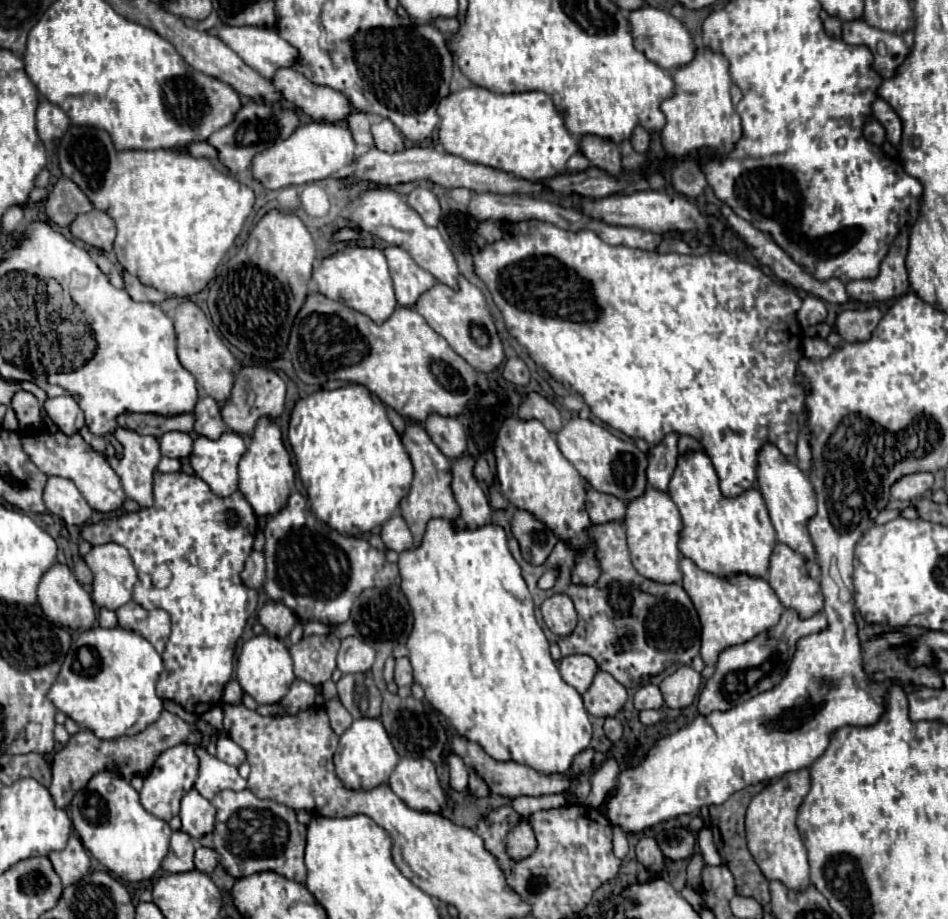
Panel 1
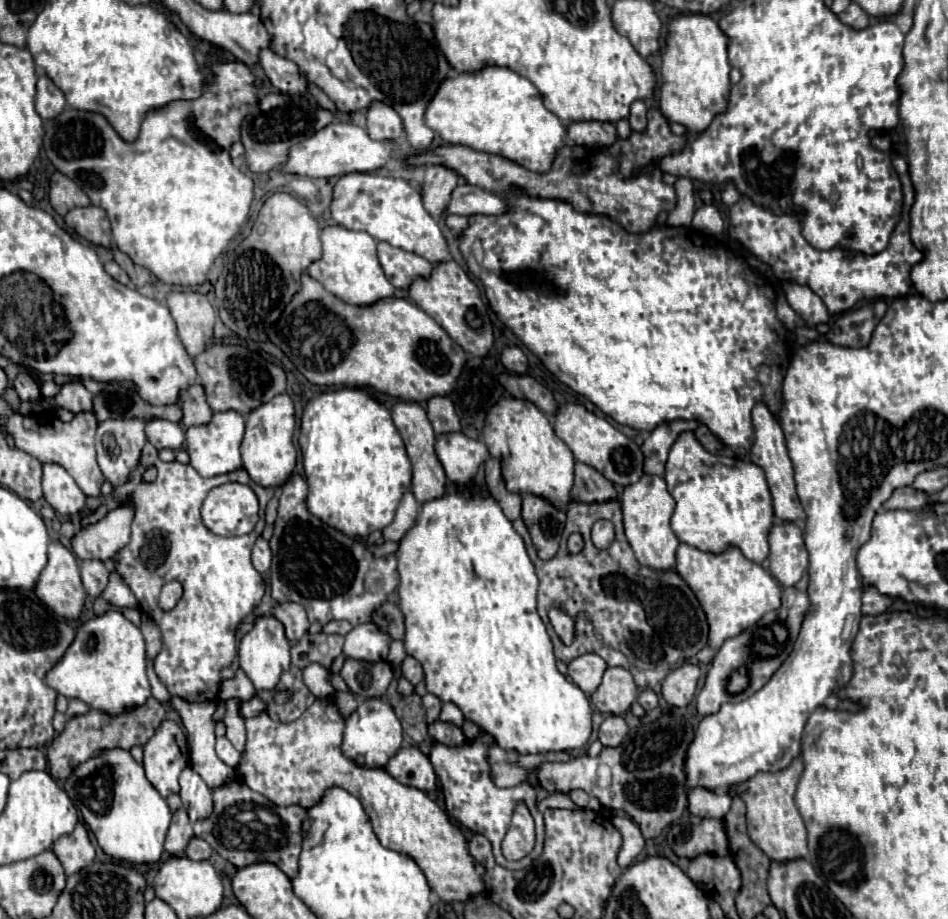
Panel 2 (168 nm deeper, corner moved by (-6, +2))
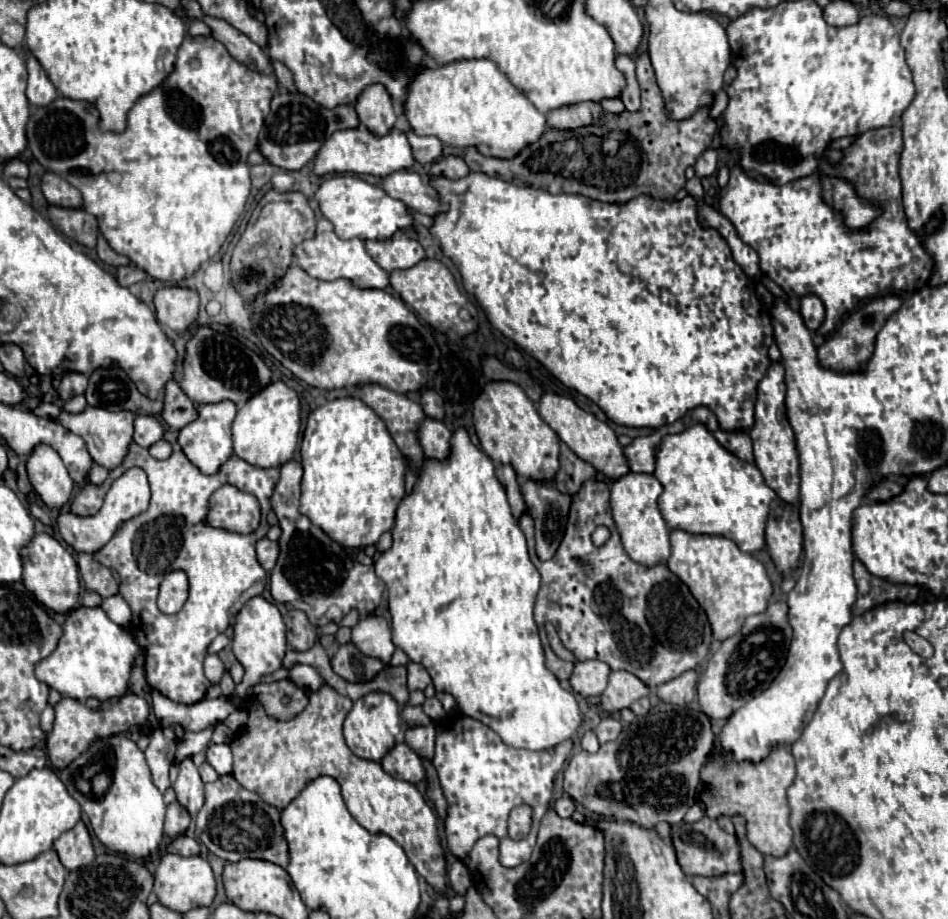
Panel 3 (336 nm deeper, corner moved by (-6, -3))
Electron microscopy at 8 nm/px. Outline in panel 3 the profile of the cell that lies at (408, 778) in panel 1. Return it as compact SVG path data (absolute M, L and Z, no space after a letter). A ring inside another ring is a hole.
M397 743L381 761L385 773L389 773L395 779L407 781L407 783L419 783L425 781L425 769L421 765L419 755L407 745Z

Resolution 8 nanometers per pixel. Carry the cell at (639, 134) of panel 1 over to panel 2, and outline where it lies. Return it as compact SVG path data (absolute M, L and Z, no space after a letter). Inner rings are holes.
M635 100L631 104L631 112L629 112L627 120L629 120L633 130L637 130L637 132L645 130L645 126L647 126L647 106L645 106L643 100Z

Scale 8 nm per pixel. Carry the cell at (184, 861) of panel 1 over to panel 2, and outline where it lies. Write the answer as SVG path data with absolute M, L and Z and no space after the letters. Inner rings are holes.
M179 808L179 810L173 812L171 826L169 826L167 840L165 840L165 850L171 856L185 856L185 846L191 838L193 838L191 820L189 820L187 812L183 808Z

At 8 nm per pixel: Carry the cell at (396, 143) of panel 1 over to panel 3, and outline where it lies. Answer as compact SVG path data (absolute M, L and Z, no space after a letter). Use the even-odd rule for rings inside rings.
M371 85L371 89L365 89L359 95L355 109L359 113L359 121L377 137L391 133L391 129L395 129L397 125L393 101L383 85Z

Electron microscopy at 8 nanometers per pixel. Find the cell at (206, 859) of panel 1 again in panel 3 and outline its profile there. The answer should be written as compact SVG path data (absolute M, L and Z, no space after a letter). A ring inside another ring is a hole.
M181 835L181 837L177 837L177 839L173 839L171 841L171 845L169 845L169 853L175 853L175 855L181 855L181 857L193 857L193 855L199 855L199 843L197 843L197 839L193 839L193 837L187 837L187 835Z

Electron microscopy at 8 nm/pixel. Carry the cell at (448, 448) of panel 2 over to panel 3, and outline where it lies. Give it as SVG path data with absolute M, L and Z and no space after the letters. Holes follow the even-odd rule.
M427 417L419 427L419 441L427 459L445 461L451 453L451 431L441 421Z

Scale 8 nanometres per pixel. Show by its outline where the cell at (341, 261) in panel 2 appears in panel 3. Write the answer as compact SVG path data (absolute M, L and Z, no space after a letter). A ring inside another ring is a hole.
M321 219L317 223L317 233L313 239L307 239L305 243L297 245L295 249L295 265L307 271L311 277L321 281L335 281L335 279L347 279L359 289L387 289L389 287L389 273L383 271L365 251L365 241L361 239L349 239L343 241L335 235L333 225L327 219Z

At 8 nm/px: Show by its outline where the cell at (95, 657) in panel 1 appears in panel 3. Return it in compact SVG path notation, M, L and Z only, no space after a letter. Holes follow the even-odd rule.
M79 607L67 615L65 631L57 649L47 659L39 661L35 675L63 697L71 697L81 703L89 697L107 701L111 697L129 693L129 677L135 665L135 657L141 653L143 651L135 637L121 625L113 623L101 607Z

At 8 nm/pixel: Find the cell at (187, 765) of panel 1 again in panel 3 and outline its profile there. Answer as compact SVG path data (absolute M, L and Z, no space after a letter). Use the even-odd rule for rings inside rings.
M159 727L153 731L149 747L145 749L145 759L151 769L153 783L161 793L165 793L171 787L169 769L175 761L177 751L177 737L171 727Z

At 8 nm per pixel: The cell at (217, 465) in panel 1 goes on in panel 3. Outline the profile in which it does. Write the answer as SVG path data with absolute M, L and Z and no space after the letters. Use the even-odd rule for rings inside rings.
M219 401L219 405L197 405L199 417L179 431L179 445L185 457L205 475L215 475L233 455L233 435L231 425L237 415L237 405L233 401Z

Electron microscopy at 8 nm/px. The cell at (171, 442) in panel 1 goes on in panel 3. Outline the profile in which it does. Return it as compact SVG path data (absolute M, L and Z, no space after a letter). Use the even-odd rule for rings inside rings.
M135 417L135 443L141 447L151 447L153 443L161 441L165 429L157 417Z

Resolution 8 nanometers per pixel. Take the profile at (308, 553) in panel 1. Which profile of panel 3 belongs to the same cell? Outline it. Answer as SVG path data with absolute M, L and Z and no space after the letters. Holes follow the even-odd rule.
M287 461L285 465L279 467L279 483L275 485L275 493L271 497L271 505L275 515L279 517L279 527L281 527L281 537L279 537L279 559L271 571L271 595L277 603L285 603L291 605L295 609L301 609L307 613L309 621L313 627L321 627L327 623L339 623L343 619L345 613L349 613L351 609L359 611L359 619L367 617L369 613L373 613L383 597L385 591L385 583L375 575L373 567L361 565L357 559L349 557L347 551L333 541L327 533L323 533L323 529L315 527L307 517L303 517L299 513L299 499L301 499L301 475L303 469L299 463L295 461Z

